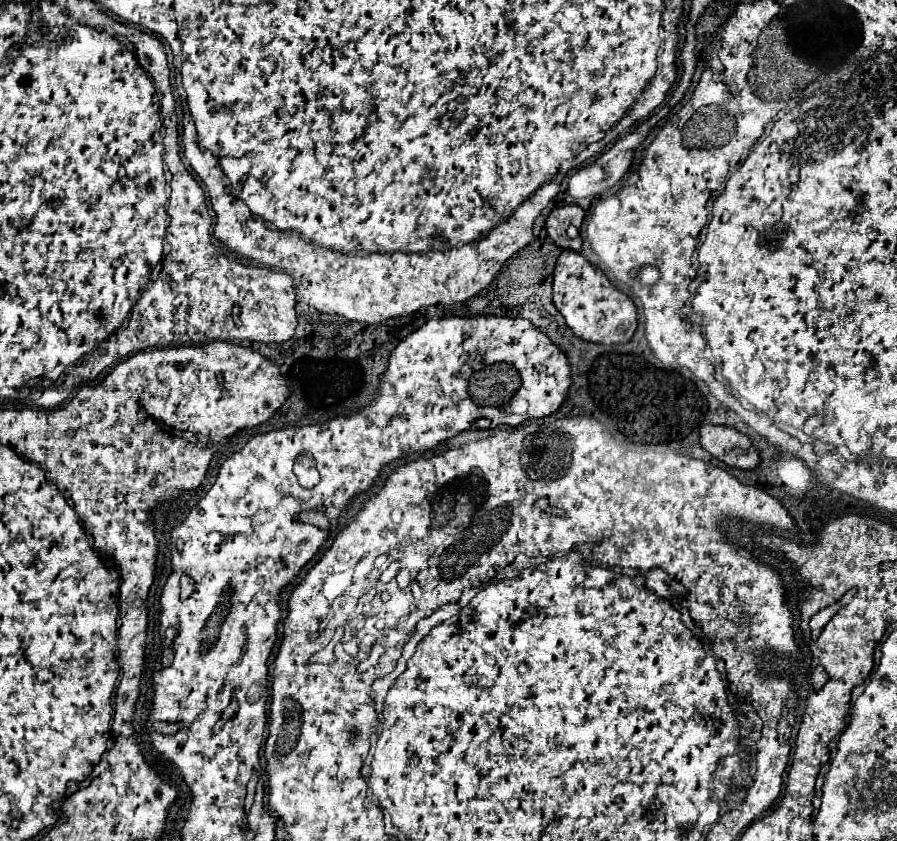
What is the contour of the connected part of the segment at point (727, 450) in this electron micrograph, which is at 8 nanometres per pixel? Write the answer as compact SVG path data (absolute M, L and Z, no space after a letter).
M706 424L700 428L700 444L714 458L734 468L748 470L760 462L758 450L750 444L750 438L740 434L736 428Z

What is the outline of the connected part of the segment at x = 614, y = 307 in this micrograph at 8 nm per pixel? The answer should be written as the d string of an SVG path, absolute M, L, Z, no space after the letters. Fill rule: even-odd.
M562 250L554 268L552 290L556 308L578 338L596 344L622 344L632 338L636 330L636 308L632 300L624 292L616 290L610 280L578 252Z

